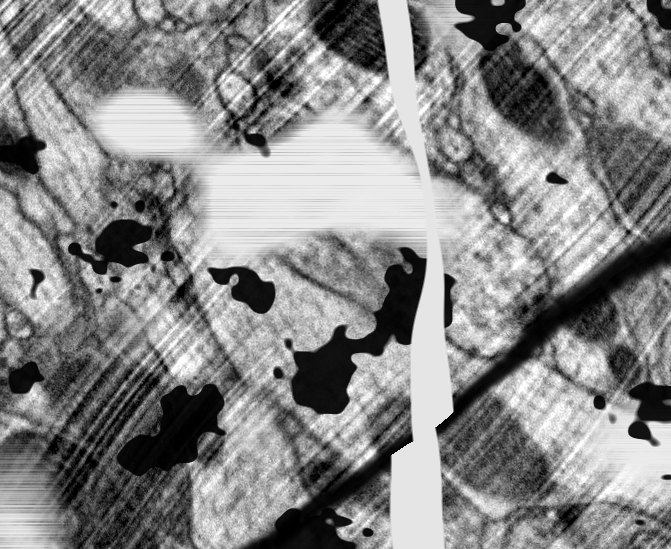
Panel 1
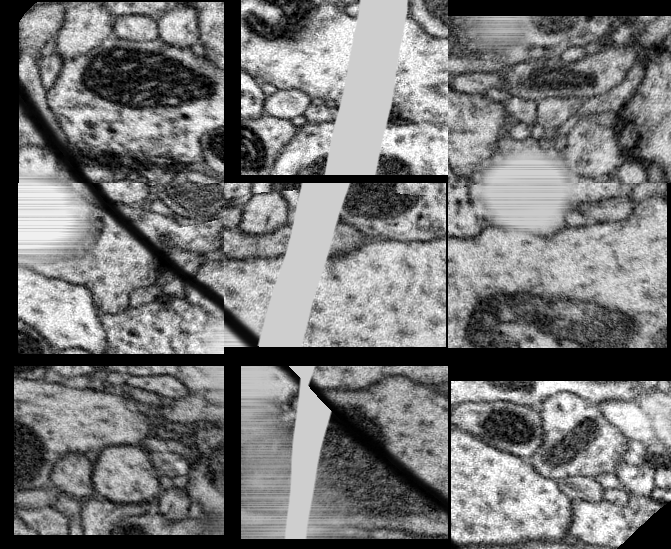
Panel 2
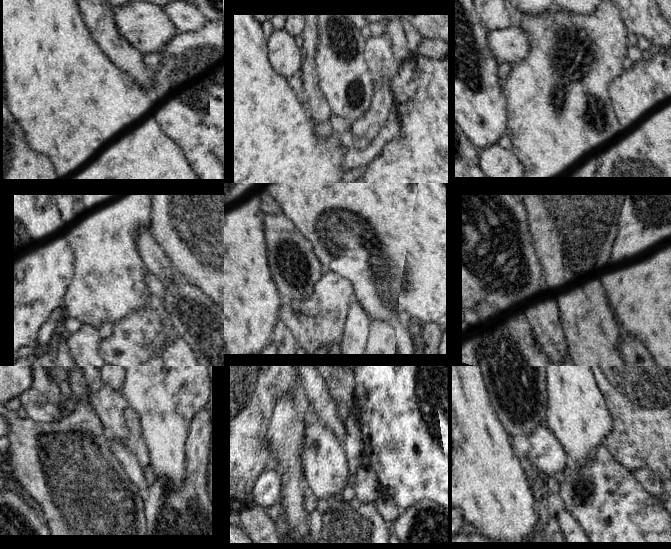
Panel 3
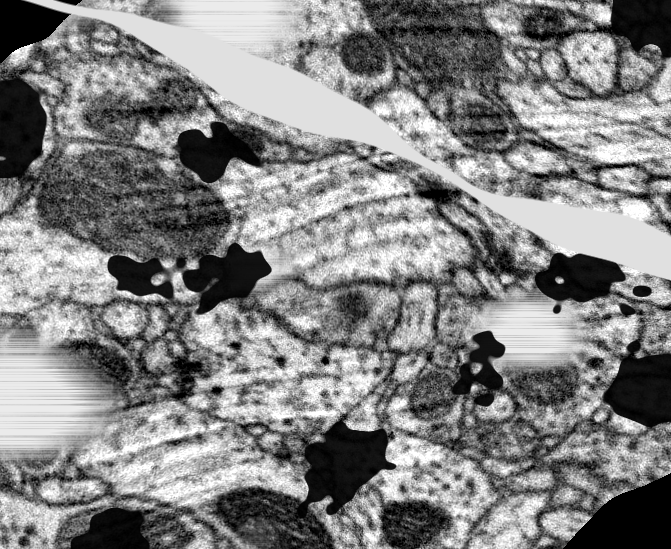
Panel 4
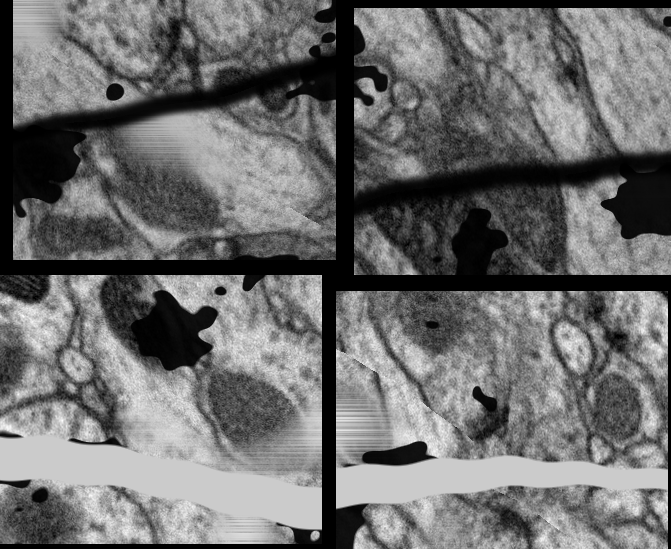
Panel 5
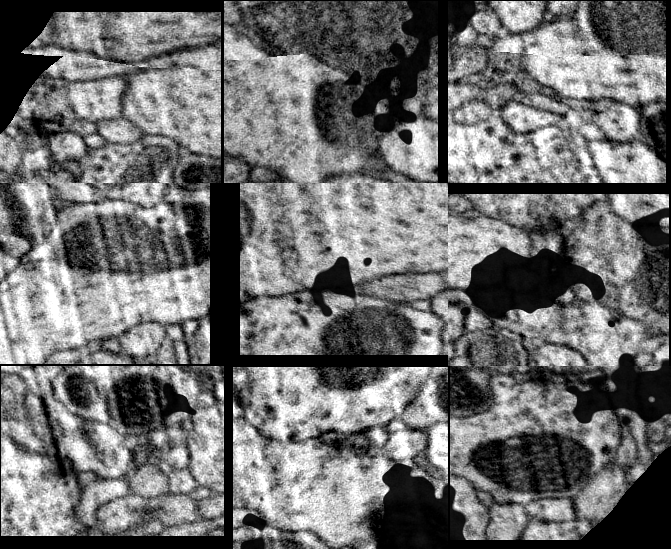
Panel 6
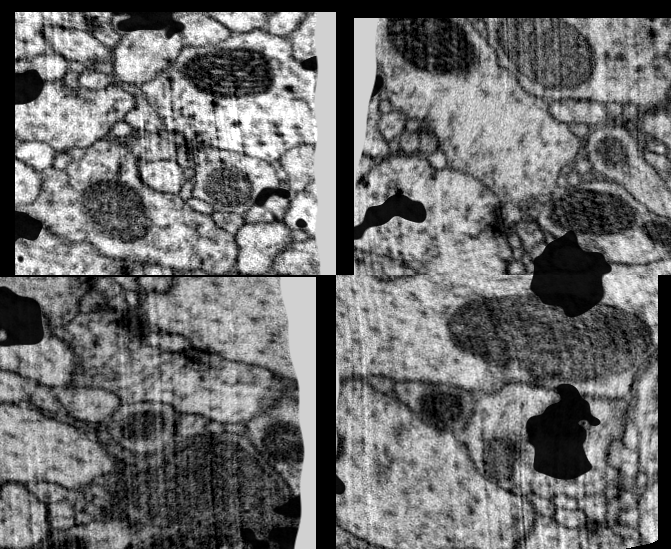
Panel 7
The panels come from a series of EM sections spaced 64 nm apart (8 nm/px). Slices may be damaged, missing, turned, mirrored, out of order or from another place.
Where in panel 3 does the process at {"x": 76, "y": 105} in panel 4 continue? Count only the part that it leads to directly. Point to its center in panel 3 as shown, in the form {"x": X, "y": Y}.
{"x": 323, "y": 318}

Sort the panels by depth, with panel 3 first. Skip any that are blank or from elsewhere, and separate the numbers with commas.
3, 2, 6, 5, 1, 7, 4

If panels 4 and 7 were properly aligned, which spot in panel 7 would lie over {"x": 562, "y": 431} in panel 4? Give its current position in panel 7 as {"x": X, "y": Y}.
{"x": 95, "y": 149}

